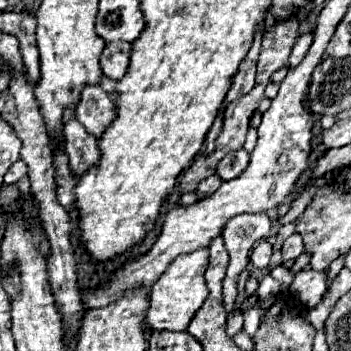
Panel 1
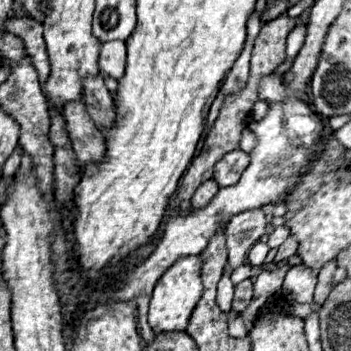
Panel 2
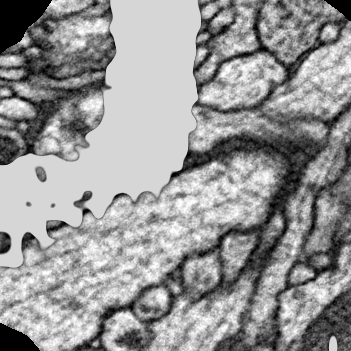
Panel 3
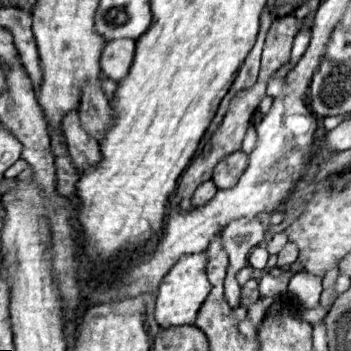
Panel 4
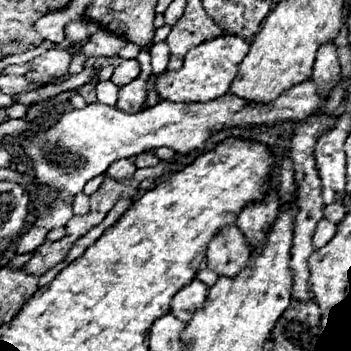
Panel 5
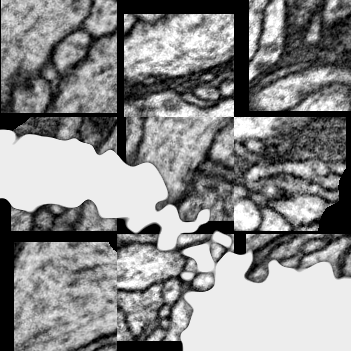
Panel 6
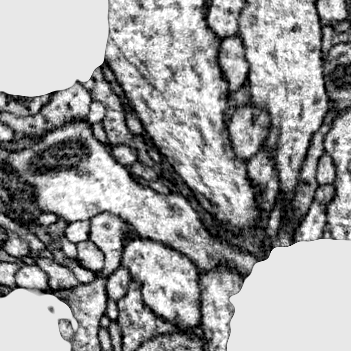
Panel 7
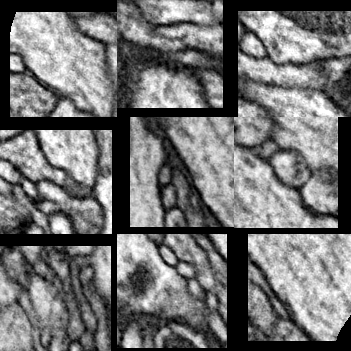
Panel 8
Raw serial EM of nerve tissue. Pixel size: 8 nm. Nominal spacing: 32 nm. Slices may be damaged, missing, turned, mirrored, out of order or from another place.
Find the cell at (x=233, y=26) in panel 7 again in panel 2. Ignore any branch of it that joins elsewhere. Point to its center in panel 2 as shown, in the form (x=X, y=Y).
(x=114, y=16)

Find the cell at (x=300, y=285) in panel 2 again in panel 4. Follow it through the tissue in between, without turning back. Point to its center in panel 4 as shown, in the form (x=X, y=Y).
(x=305, y=289)

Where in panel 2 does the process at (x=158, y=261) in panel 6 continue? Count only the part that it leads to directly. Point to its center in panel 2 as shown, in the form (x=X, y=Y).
(x=176, y=295)

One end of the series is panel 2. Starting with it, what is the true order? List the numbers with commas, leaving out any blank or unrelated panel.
2, 4, 1, 3, 8, 5, 7, 6

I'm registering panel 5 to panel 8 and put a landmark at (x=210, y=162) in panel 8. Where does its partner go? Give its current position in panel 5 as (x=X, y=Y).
(x=184, y=196)

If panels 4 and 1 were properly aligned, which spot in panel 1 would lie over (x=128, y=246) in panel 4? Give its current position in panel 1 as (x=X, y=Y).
(x=121, y=255)

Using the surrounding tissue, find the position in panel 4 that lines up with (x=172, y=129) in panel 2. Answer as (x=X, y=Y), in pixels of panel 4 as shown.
(x=171, y=125)

